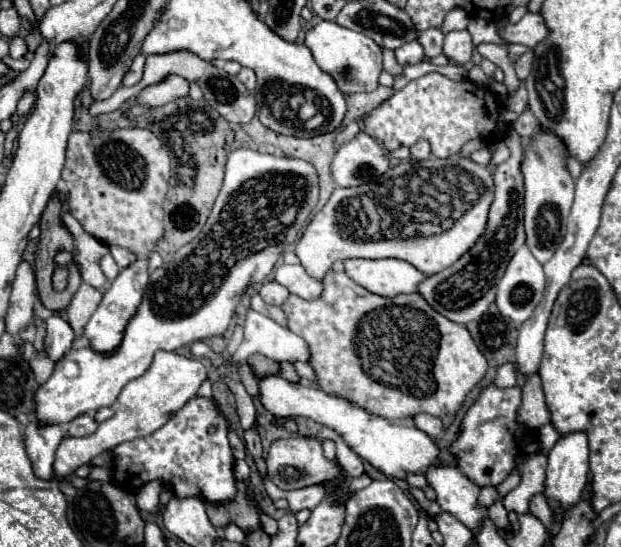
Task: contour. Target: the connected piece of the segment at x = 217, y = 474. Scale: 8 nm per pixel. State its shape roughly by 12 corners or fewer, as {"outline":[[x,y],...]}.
{"outline":[[193,396],[155,434],[111,450],[113,484],[235,498],[229,422]]}

